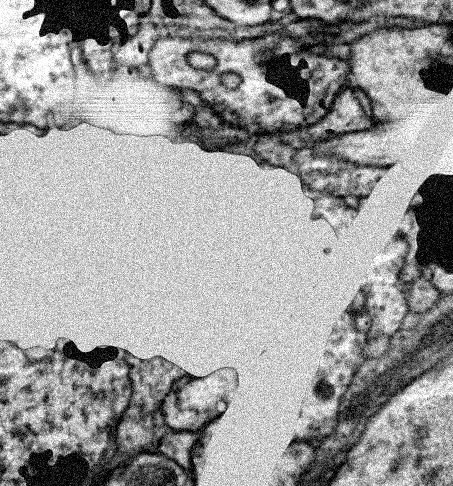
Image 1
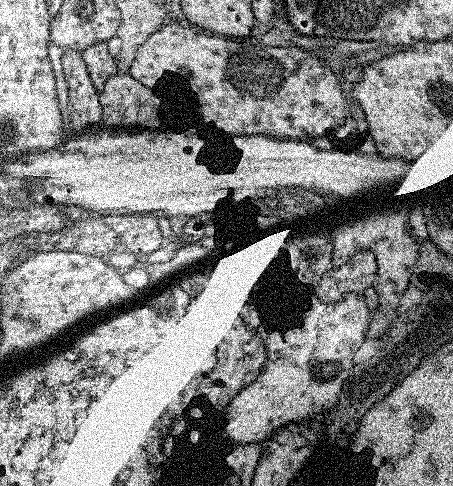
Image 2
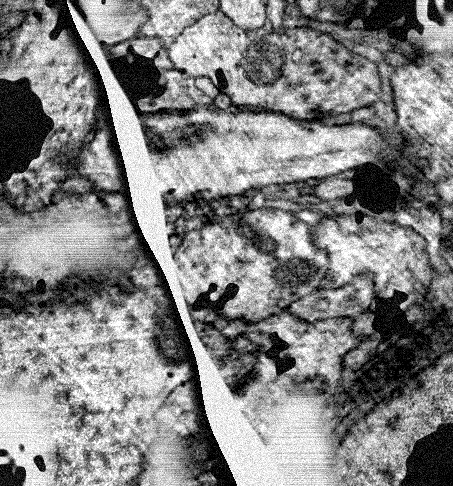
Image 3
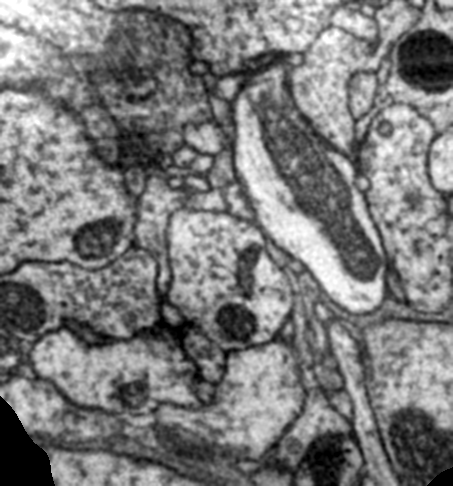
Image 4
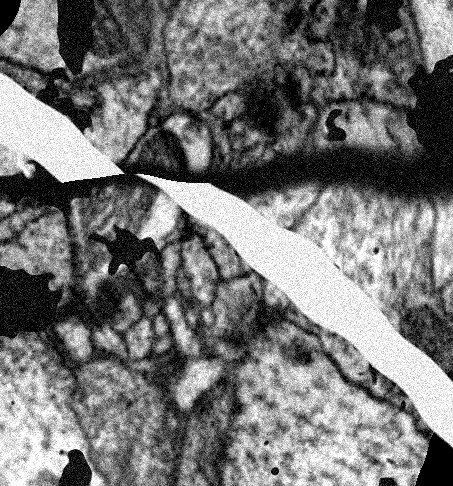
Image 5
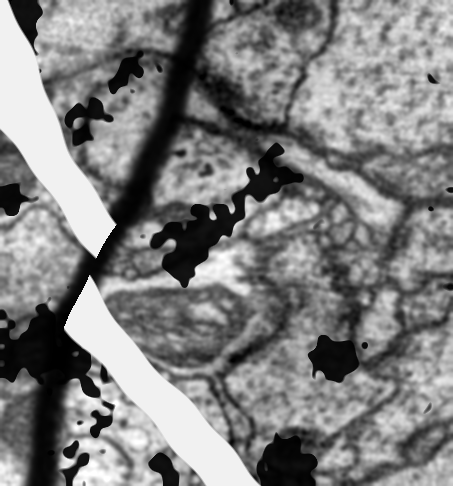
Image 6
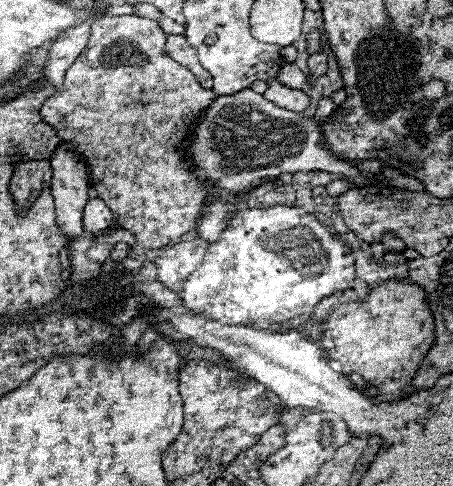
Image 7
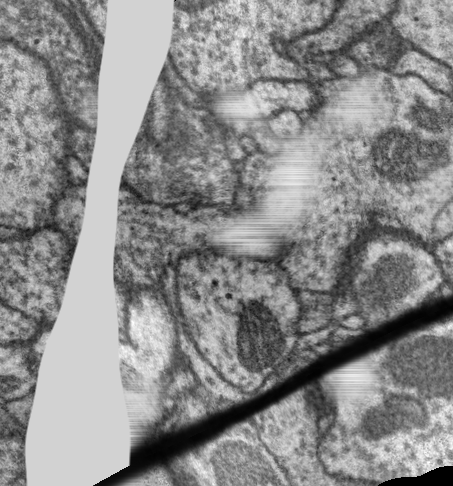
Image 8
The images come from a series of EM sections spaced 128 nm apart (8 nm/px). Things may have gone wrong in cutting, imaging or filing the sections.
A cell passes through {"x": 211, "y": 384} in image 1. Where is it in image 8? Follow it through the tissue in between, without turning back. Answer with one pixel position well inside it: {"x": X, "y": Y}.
{"x": 9, "y": 371}

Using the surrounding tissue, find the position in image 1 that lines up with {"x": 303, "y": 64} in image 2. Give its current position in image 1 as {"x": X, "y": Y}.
{"x": 314, "y": 42}

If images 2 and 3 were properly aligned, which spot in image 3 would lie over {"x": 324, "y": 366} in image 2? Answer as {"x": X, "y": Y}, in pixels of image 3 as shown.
{"x": 303, "y": 376}

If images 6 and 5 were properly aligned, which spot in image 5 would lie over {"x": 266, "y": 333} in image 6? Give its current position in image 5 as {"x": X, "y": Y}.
{"x": 96, "y": 249}

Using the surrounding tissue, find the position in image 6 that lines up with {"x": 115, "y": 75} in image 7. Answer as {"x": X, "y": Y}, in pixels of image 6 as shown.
{"x": 307, "y": 411}

